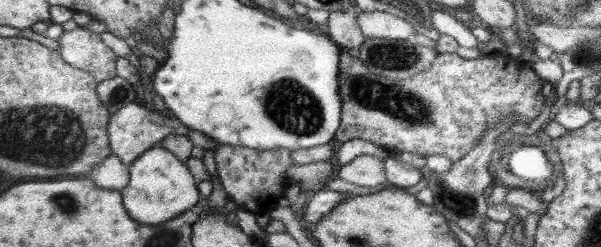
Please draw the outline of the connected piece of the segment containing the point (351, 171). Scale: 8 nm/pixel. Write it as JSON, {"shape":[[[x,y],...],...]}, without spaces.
{"shape":[[[364,154],[337,169],[334,177],[357,184],[357,186],[379,186],[386,180],[384,162],[379,158]]]}

